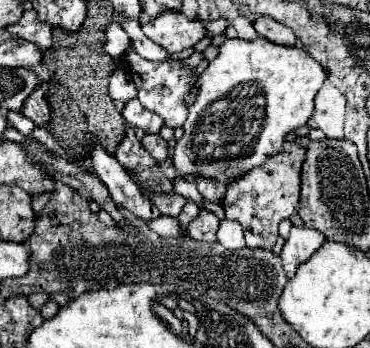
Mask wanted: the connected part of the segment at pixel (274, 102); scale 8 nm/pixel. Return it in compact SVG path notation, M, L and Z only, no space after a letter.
M260 35L252 41L226 39L220 45L220 55L210 61L208 69L200 75L198 99L194 101L184 123L184 137L174 147L172 161L176 169L182 177L204 175L218 179L220 183L228 183L244 175L246 169L262 165L264 157L280 153L284 137L290 131L308 123L314 111L314 97L324 85L326 77L326 69L304 49L276 45Z

